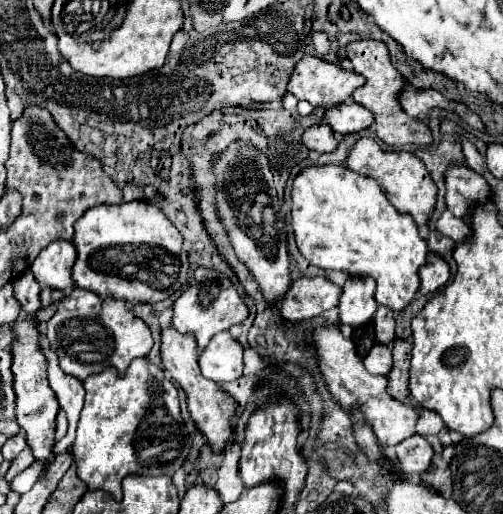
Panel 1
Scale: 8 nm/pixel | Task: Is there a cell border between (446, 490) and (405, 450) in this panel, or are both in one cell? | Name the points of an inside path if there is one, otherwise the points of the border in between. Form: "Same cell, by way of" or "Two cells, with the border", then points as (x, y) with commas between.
Two cells, with the border (417, 479), (430, 467), (432, 458), (435, 456), (435, 454)

